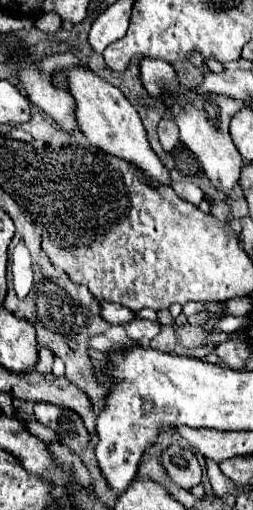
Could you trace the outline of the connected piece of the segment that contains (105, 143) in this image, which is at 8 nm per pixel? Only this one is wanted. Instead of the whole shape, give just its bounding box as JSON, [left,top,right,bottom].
[66,68,172,186]

